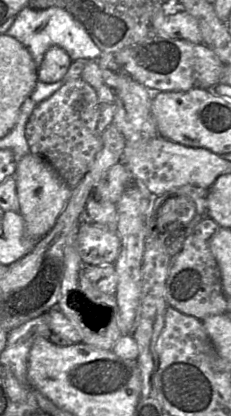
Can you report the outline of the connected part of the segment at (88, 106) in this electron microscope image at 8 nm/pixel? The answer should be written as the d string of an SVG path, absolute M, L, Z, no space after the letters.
M82 77L64 82L62 87L33 110L25 129L31 153L44 158L70 187L76 187L90 170L96 154L101 148L102 138L98 134L99 102L96 90Z

